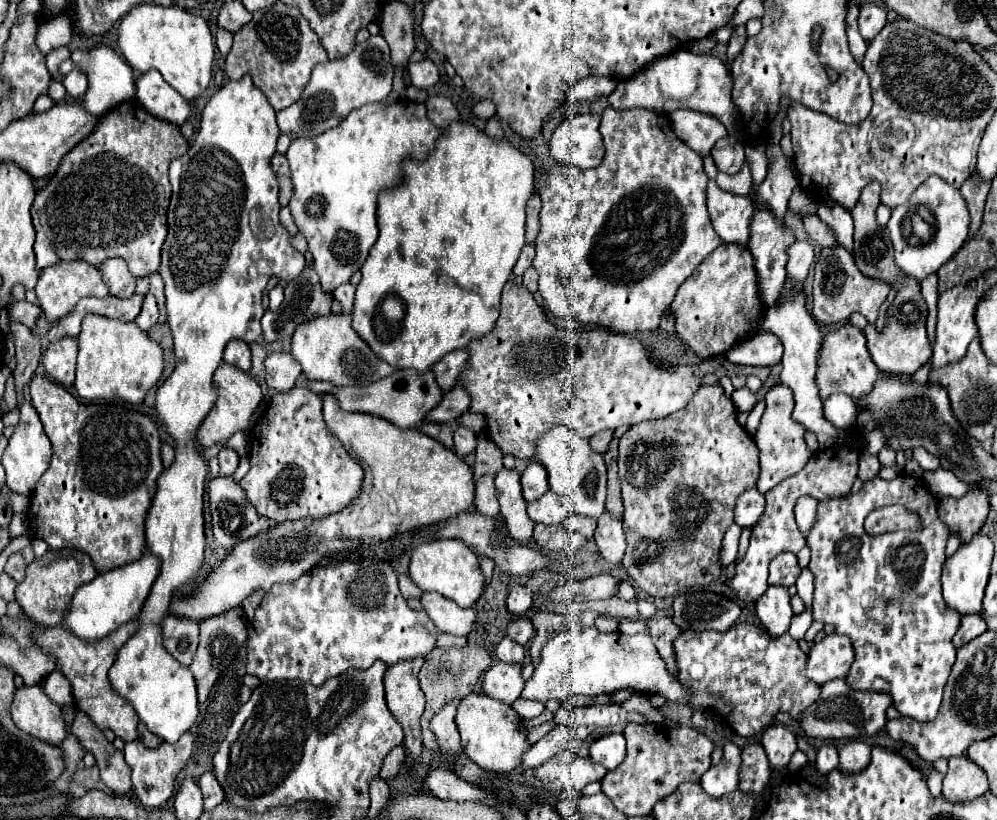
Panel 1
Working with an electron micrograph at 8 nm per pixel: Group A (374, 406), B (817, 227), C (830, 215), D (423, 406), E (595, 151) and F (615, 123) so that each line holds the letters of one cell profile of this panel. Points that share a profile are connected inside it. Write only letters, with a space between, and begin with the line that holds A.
A D
B
C
E
F

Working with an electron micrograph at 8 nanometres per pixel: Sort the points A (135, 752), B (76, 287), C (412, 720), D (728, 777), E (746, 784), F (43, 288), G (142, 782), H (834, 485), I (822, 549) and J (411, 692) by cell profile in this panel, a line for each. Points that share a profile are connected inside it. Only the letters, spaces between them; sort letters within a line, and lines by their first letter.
A G
B F
C J
D
E
H
I

